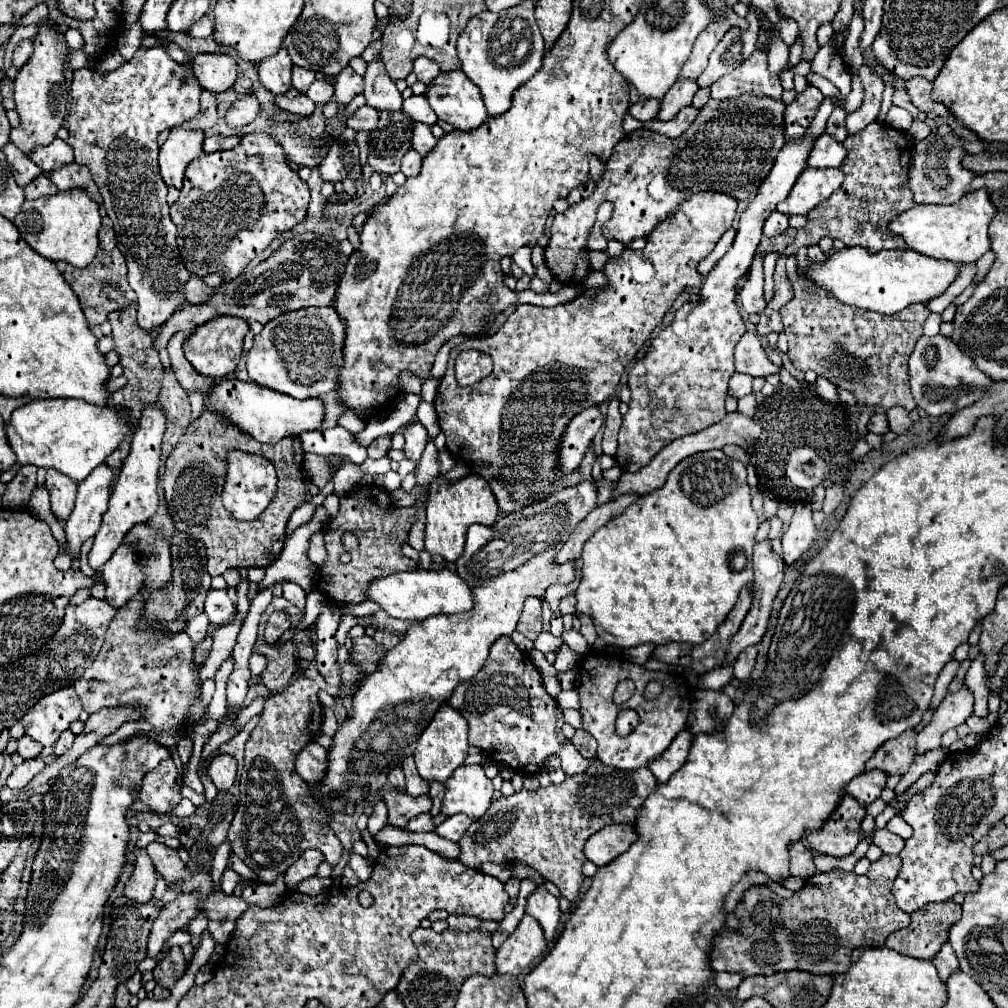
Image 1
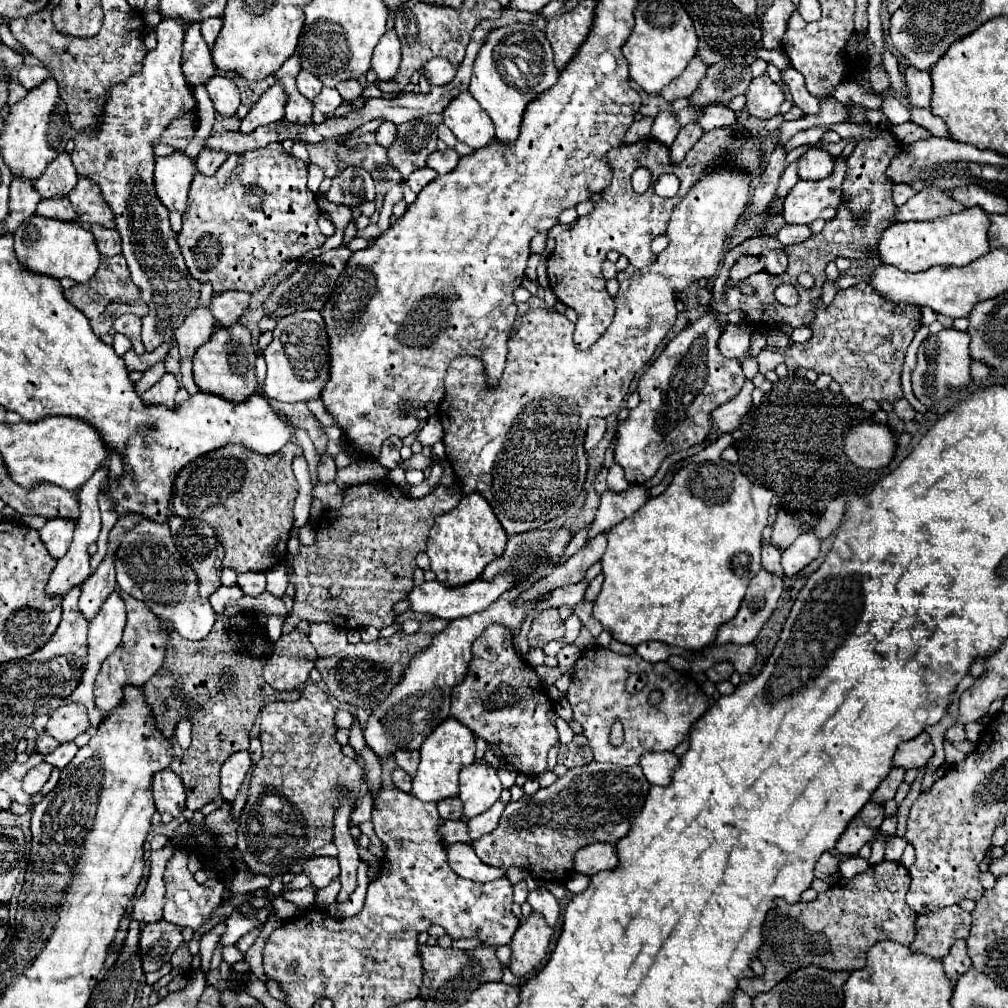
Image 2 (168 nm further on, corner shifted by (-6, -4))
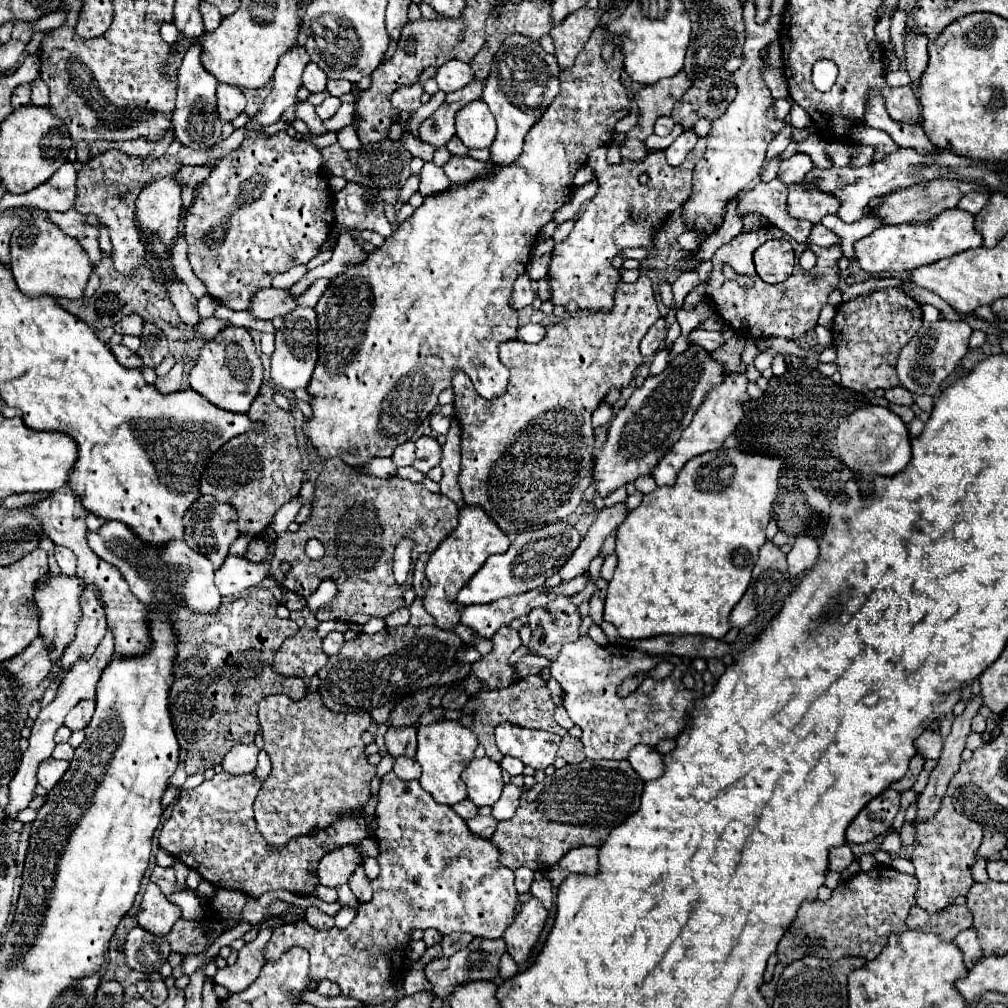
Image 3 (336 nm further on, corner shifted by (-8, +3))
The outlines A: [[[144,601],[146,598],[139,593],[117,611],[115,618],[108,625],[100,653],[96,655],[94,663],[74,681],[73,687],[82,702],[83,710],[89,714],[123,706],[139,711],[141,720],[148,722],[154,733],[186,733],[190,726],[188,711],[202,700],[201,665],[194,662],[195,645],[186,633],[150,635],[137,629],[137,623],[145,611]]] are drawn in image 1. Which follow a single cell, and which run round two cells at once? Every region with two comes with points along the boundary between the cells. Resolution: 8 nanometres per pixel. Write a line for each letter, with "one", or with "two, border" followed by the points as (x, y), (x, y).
A: one

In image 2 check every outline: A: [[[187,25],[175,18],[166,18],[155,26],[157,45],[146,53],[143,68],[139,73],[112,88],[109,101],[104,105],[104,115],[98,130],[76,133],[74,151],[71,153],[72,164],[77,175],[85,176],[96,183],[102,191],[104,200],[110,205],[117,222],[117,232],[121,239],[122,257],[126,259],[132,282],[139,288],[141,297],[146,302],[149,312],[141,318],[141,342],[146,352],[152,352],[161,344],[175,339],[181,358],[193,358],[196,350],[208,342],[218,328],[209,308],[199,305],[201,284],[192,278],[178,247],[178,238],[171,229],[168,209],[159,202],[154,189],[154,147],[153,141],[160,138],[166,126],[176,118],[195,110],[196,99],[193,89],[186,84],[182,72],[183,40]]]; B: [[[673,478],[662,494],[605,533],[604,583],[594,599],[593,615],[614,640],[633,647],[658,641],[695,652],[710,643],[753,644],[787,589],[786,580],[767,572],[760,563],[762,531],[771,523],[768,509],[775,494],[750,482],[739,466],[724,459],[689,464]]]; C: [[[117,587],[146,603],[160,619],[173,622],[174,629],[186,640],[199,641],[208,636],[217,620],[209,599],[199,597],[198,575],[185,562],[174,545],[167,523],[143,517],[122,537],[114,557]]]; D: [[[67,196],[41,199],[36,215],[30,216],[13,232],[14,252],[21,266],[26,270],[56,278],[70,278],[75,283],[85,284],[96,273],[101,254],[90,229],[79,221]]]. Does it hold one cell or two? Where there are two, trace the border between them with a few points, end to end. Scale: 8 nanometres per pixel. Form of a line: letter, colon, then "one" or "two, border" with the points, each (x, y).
A: two, border (199, 305), (173, 332), (174, 337)
B: two, border (762, 568), (748, 582), (735, 614), (717, 629), (714, 638), (715, 642)
C: one
D: two, border (36, 215), (63, 221), (79, 222)

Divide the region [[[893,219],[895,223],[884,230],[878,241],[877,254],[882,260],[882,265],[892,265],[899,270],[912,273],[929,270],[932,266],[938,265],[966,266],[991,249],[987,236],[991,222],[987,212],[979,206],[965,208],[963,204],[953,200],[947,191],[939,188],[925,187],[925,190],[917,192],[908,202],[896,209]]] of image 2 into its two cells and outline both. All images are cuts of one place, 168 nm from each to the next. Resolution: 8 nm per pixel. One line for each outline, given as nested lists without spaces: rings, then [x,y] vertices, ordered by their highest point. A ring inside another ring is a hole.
[[[925,187],[894,212],[895,222],[932,220],[963,212],[965,206],[953,200],[949,193],[939,188]]]
[[[979,206],[932,220],[895,222],[879,238],[877,254],[882,265],[892,265],[912,273],[938,265],[966,266],[990,252],[987,236],[990,223],[987,212]]]

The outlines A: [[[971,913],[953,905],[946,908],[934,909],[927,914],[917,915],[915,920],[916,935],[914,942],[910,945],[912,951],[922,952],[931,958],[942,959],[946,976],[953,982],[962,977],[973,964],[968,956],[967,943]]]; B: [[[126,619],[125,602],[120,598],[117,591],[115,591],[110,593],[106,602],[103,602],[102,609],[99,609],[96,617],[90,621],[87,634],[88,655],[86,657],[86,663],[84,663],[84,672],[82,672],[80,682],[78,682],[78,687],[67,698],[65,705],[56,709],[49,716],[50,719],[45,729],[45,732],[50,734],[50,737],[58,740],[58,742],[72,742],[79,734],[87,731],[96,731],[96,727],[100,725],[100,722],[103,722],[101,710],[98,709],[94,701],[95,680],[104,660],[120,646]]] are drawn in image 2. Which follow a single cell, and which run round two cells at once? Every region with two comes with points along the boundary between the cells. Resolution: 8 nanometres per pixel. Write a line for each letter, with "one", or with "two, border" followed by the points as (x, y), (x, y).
A: two, border (965, 939), (958, 939), (940, 958)
B: two, border (66, 702), (78, 702), (85, 708), (89, 722), (88, 728), (90, 730)

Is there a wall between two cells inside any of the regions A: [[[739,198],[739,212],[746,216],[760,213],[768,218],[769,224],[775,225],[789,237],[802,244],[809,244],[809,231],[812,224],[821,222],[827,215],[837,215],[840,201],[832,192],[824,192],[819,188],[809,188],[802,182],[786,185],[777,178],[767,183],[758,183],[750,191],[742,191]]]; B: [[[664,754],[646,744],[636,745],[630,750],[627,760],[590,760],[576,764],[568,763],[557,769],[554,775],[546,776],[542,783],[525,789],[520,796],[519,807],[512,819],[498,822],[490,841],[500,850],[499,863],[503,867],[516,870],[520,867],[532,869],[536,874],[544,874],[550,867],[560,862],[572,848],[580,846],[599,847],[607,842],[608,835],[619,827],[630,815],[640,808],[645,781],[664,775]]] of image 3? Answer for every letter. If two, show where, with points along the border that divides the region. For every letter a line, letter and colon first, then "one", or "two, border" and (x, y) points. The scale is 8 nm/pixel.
A: two, border (789, 185), (787, 187), (786, 210), (794, 218), (804, 219), (813, 223)
B: two, border (626, 760), (636, 771), (644, 782)

